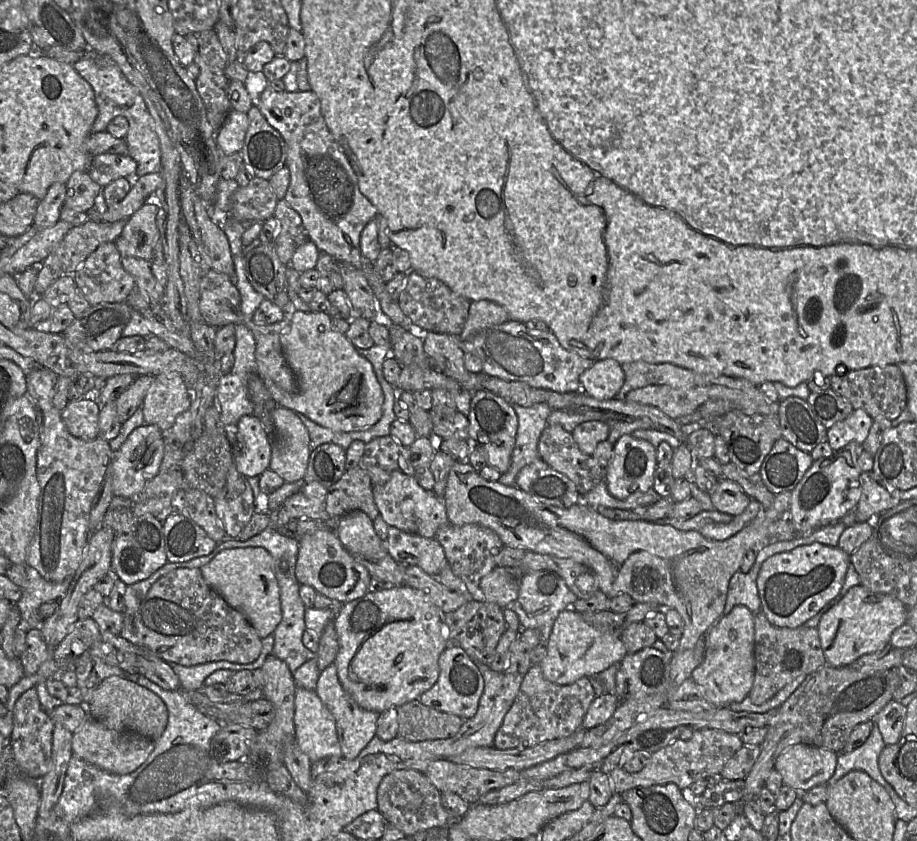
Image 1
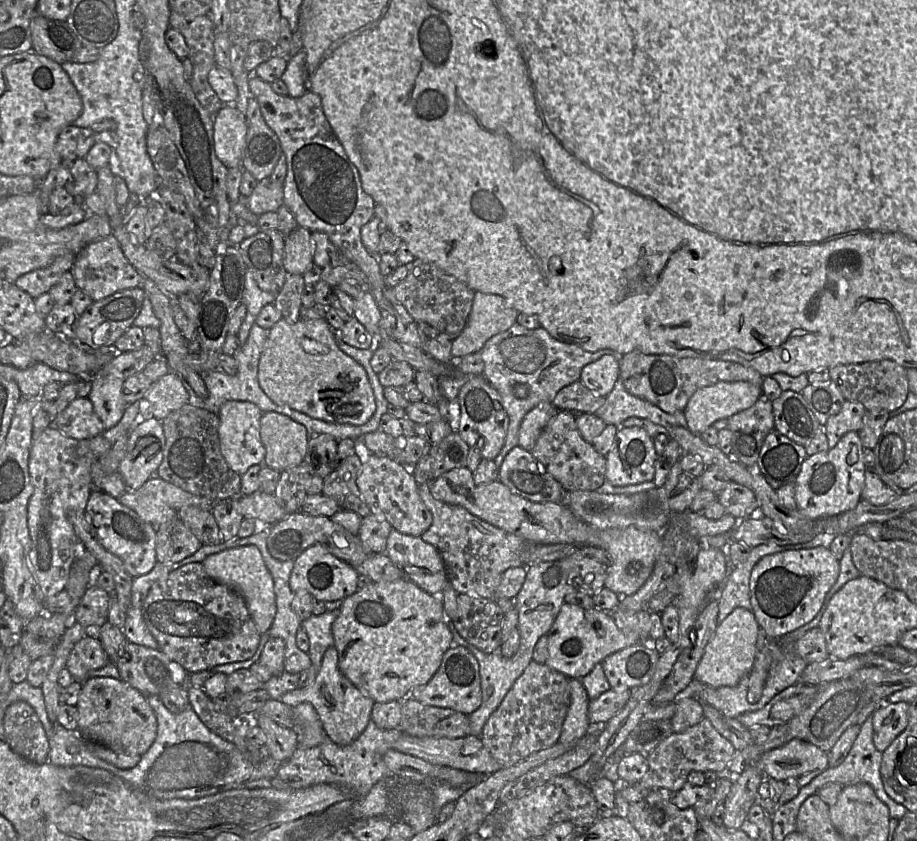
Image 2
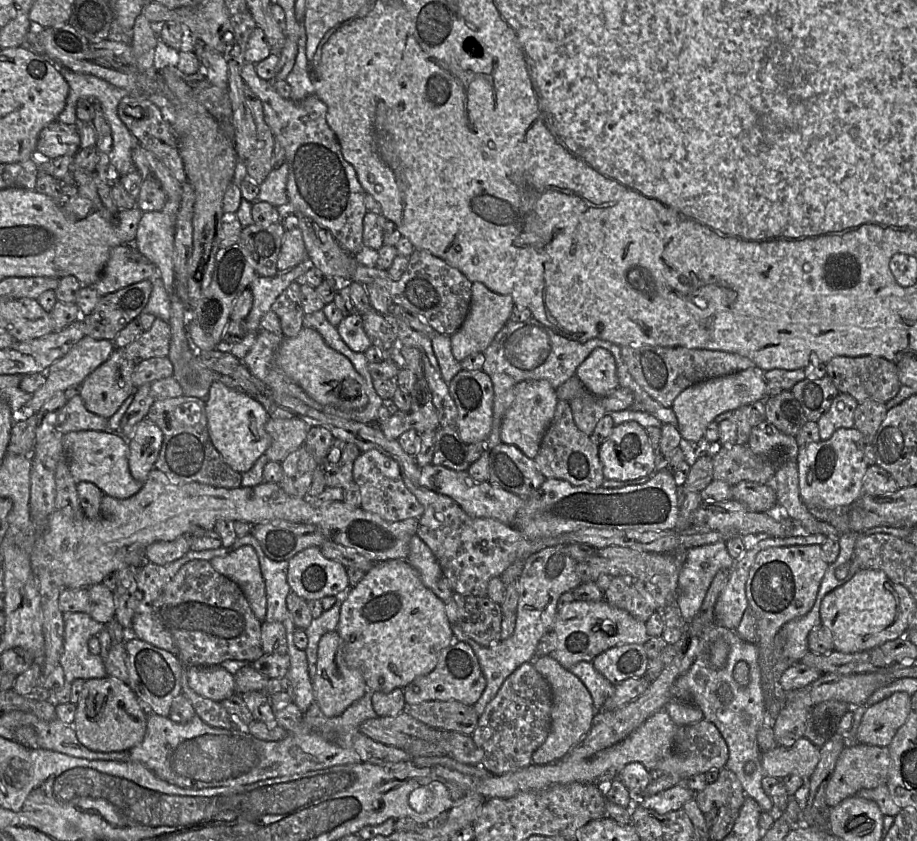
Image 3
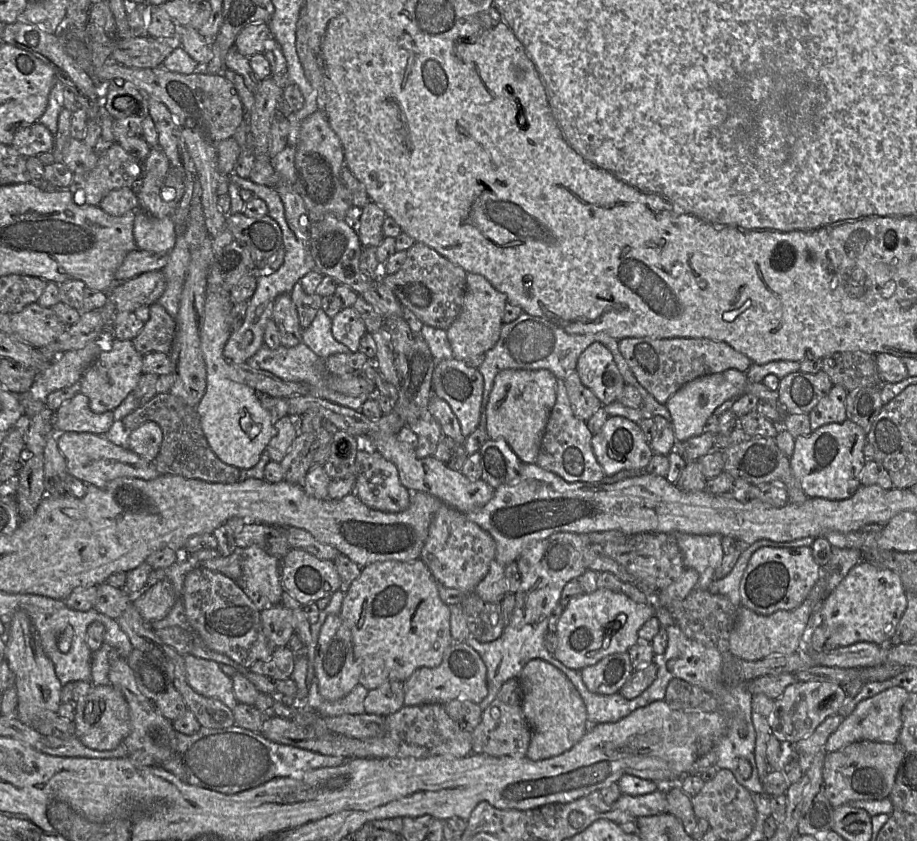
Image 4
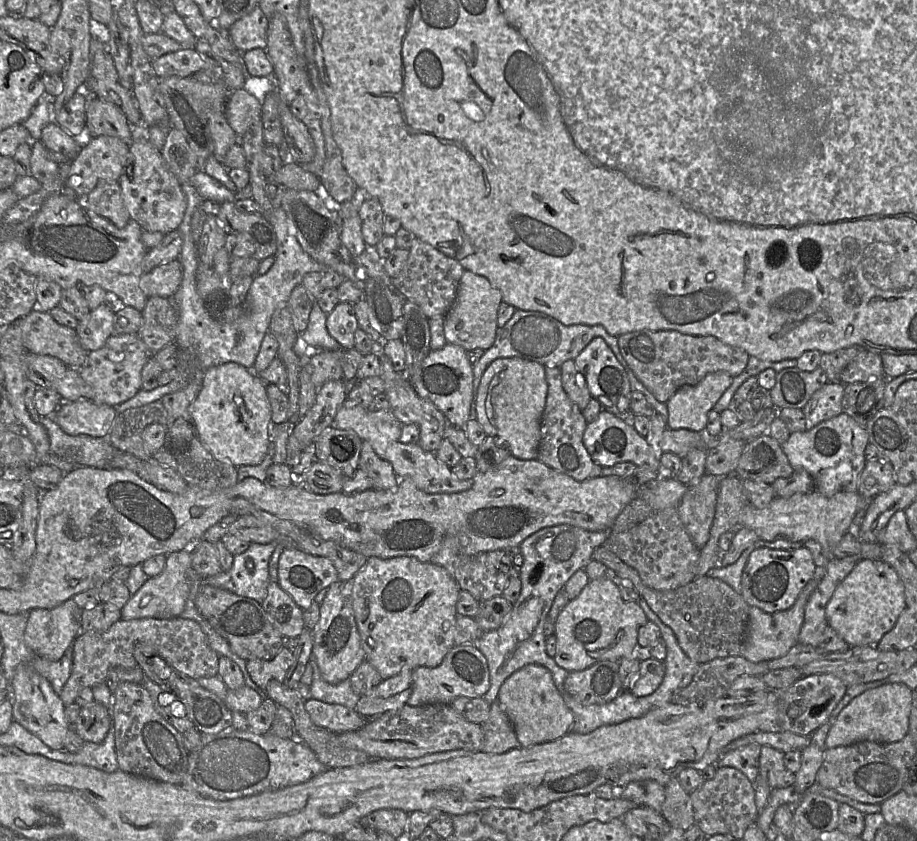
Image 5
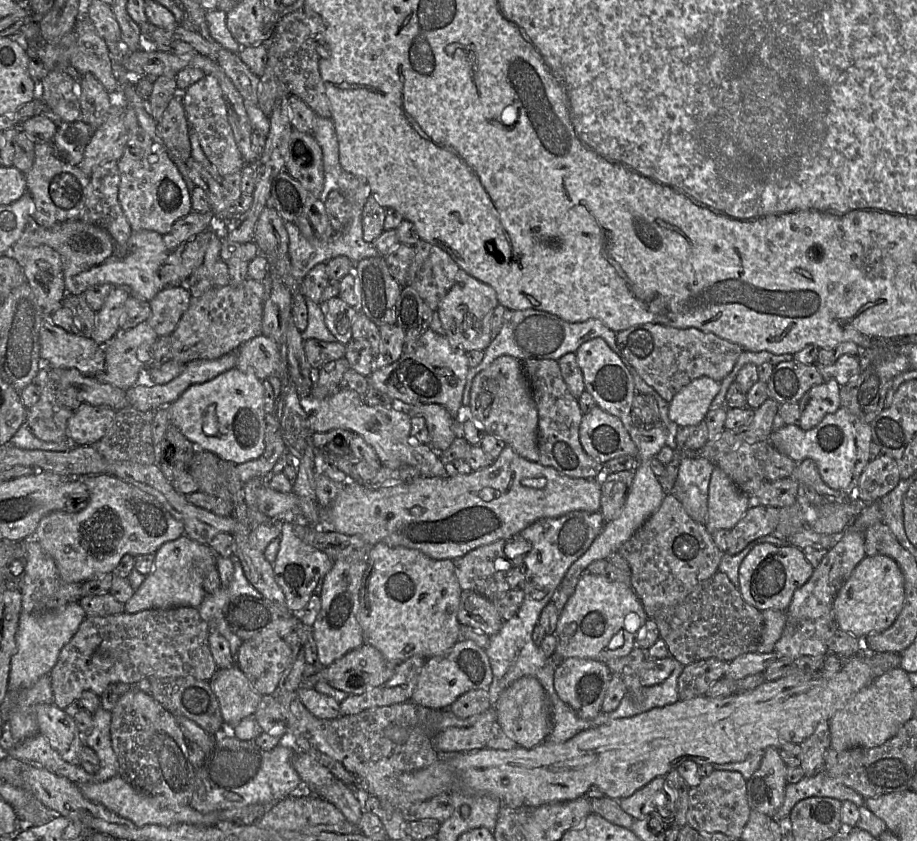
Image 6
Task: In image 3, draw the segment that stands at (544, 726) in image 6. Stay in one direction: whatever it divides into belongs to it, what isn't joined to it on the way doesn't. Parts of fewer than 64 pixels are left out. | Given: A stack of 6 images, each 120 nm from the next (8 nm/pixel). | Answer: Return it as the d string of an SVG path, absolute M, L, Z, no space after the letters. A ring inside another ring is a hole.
M551 655L535 658L535 669L547 680L552 691L551 728L544 743L532 754L534 764L549 764L564 758L591 728L597 710L583 682Z

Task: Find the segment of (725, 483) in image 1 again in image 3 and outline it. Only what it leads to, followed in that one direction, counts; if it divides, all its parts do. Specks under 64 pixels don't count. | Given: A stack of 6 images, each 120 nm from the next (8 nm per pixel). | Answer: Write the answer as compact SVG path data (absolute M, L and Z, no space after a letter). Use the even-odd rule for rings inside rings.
M741 481L732 486L732 499L743 504L749 511L772 513L777 507L776 491L772 484Z

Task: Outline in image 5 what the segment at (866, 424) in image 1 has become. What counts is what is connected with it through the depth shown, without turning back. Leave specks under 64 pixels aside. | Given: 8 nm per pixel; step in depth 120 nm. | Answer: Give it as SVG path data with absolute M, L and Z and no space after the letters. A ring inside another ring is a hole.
M827 382L813 393L802 409L805 415L806 430L843 412L844 386L842 382Z

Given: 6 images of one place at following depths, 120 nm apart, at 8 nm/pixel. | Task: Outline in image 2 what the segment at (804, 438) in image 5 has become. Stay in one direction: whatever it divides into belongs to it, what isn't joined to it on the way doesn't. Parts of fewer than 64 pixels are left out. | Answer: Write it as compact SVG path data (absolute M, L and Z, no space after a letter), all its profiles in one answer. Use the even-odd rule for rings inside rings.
M849 431L834 447L804 460L794 482L795 500L801 514L808 518L820 518L838 515L856 507L865 482L863 449L858 433Z

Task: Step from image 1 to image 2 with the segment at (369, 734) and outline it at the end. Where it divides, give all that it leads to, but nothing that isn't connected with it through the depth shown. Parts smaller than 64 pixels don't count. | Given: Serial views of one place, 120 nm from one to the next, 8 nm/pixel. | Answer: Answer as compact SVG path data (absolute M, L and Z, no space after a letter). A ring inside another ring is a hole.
M334 646L323 654L321 666L314 683L303 690L295 689L285 693L280 701L292 708L308 702L317 711L327 736L336 744L346 746L355 741L365 730L371 720L374 701L357 688L338 667L338 652Z

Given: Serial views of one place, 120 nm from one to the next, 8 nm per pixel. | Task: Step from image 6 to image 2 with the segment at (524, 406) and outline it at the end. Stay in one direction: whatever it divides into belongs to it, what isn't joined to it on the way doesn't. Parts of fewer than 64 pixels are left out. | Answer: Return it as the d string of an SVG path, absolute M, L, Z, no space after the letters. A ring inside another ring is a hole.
M542 402L523 418L518 432L518 446L531 451L550 419L558 409L550 402Z

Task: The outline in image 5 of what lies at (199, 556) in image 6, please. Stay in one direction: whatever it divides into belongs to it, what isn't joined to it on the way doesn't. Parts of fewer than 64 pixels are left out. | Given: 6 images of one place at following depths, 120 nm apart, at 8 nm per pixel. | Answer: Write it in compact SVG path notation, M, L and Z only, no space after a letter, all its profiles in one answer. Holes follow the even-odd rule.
M188 549L172 552L167 555L163 571L150 577L121 609L121 619L141 618L169 619L180 616L184 611L189 596L188 580L192 569L191 554Z

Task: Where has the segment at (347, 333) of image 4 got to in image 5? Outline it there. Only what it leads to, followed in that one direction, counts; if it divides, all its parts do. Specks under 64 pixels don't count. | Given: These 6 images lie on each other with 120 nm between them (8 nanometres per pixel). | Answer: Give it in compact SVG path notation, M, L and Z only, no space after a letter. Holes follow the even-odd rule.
M339 302L327 315L326 327L343 349L354 348L354 334L359 328L354 304Z

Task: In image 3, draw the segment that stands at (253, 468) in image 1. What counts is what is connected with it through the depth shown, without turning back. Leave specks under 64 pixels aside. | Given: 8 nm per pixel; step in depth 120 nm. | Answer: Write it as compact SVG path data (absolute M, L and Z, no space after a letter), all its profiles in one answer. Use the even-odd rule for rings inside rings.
M215 381L205 401L205 412L210 439L224 462L239 473L250 470L271 444L271 437L265 429L269 419L265 408L243 391Z

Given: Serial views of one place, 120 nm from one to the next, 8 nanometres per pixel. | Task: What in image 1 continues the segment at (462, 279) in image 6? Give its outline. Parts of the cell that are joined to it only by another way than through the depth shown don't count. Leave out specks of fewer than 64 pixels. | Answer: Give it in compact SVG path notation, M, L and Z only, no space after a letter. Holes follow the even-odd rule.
M489 300L472 301L467 320L459 338L467 340L485 328L499 325L509 320L509 313L503 306Z

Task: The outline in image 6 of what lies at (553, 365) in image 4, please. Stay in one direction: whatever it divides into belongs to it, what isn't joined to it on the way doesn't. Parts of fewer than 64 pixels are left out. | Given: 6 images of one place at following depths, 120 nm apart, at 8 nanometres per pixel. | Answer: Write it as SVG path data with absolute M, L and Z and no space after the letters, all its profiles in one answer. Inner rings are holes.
M506 309L501 330L485 349L483 360L476 367L470 368L470 374L464 387L460 414L463 414L464 417L468 415L470 390L474 377L486 369L497 358L501 356L512 356L518 360L551 359L557 361L566 353L575 353L581 344L596 337L603 338L609 347L615 351L614 353L619 353L622 360L625 363L629 363L617 346L616 332L606 327L600 320L590 319L585 322L571 323L556 315L535 309Z

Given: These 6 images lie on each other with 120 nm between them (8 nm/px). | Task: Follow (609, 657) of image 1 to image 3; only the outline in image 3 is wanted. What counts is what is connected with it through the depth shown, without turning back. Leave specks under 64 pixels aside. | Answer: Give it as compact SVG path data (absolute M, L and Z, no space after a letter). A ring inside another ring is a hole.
M575 599L564 605L556 615L552 630L556 635L556 648L550 655L568 670L581 661L591 662L597 655L612 647L625 644L644 644L650 638L645 622L634 618L626 610L610 605L606 600L578 601Z

